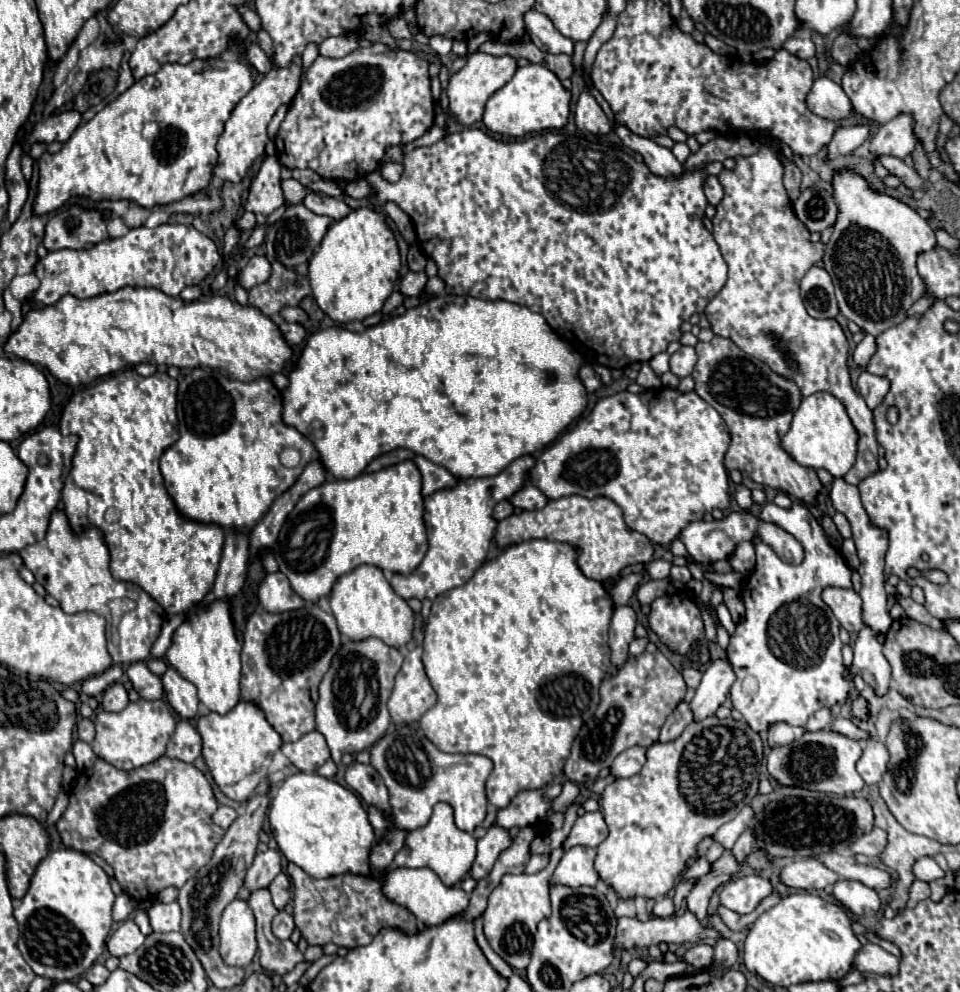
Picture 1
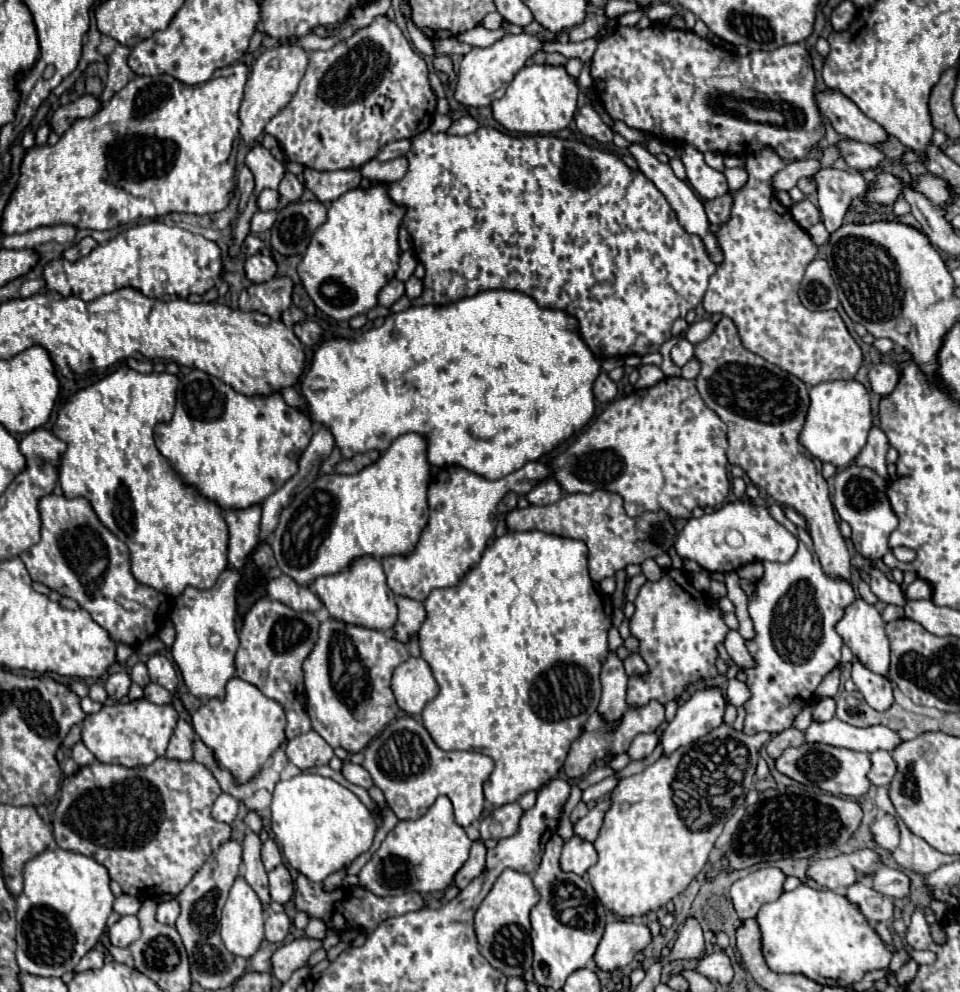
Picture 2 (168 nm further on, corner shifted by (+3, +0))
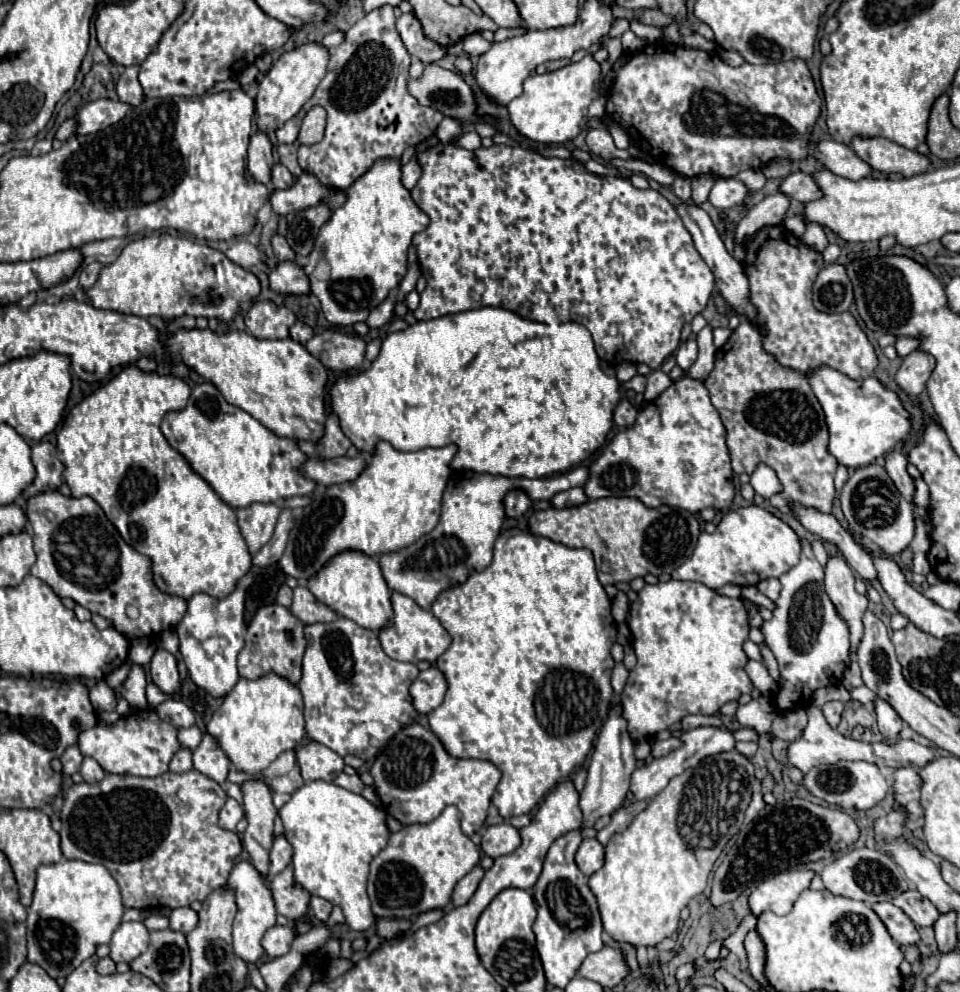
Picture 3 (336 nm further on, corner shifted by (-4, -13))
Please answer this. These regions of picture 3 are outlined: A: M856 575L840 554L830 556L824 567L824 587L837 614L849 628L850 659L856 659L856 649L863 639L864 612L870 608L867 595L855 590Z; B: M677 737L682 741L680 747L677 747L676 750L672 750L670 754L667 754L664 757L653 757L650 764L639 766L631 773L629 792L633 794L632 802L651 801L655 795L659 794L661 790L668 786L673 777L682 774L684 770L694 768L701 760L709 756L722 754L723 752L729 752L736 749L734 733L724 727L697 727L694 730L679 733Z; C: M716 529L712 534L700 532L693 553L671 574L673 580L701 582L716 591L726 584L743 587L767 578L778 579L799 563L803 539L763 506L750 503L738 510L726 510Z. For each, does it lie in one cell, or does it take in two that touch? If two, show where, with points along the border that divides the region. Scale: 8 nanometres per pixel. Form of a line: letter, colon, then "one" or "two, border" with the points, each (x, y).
A: one
B: one
C: one

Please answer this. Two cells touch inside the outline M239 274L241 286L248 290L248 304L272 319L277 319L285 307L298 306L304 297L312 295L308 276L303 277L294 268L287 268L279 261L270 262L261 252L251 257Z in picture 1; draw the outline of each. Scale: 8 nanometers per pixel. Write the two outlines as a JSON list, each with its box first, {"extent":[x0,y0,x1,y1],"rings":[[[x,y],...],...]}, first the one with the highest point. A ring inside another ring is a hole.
[{"extent":[239,252,272,290],"rings":[[[259,252],[247,261],[247,265],[239,271],[239,282],[243,288],[249,290],[268,281],[272,273],[272,262],[266,255]]]},{"extent":[248,261,312,319],"rings":[[[274,261],[268,281],[248,290],[248,304],[277,319],[281,310],[287,306],[298,306],[309,295],[312,294],[308,276],[303,277],[294,268]]]}]

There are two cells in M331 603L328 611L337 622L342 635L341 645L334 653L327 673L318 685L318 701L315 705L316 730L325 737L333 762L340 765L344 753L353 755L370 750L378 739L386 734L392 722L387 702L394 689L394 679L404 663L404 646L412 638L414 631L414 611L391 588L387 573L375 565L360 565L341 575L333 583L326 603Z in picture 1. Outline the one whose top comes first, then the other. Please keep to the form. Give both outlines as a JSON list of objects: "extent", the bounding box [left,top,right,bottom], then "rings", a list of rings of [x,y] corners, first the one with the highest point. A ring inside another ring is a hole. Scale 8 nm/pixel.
[{"extent":[326,565,414,649],"rings":[[[360,565],[347,573],[341,575],[333,583],[331,593],[326,603],[331,603],[328,611],[337,622],[342,637],[356,639],[376,637],[387,645],[404,649],[404,646],[412,638],[414,631],[414,611],[403,599],[391,588],[387,573],[384,573],[375,565]]]},{"extent":[315,637,404,765],"rings":[[[342,637],[341,645],[338,646],[337,653],[334,653],[333,659],[330,662],[329,669],[327,673],[323,675],[319,685],[318,685],[318,701],[315,705],[316,712],[316,730],[325,737],[327,746],[329,746],[331,758],[333,762],[340,765],[341,758],[344,753],[350,753],[353,755],[359,754],[361,751],[370,750],[374,743],[377,742],[378,739],[381,739],[383,735],[386,734],[390,724],[392,722],[391,715],[388,711],[387,702],[390,699],[391,693],[394,689],[394,679],[397,676],[397,672],[400,671],[402,664],[404,663],[404,651],[403,649],[397,648],[396,646],[390,646],[381,641],[380,638],[369,637],[362,638],[361,641],[356,641],[356,639]]]}]

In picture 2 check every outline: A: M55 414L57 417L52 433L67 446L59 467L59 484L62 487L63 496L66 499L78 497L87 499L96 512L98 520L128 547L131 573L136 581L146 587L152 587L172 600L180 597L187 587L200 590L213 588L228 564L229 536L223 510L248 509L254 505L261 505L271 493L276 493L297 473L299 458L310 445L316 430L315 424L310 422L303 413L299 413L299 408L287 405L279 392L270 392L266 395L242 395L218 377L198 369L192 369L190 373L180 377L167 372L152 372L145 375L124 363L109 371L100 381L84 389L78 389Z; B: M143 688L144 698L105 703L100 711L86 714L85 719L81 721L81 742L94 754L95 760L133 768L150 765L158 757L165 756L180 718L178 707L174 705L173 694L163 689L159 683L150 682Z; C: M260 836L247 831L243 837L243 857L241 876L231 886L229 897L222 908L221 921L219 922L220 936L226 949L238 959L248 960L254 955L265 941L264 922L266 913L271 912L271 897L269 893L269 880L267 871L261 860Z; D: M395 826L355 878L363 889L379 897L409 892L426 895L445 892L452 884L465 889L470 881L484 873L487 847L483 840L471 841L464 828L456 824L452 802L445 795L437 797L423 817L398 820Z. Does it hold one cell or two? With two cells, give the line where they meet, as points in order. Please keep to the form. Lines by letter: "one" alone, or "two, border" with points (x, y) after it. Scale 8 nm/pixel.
A: two, border (180, 377), (172, 416), (153, 429), (154, 444), (185, 485), (191, 486), (222, 510)
B: two, border (144, 698), (158, 704), (173, 704)
C: two, border (241, 876), (253, 890), (266, 912)
D: two, border (473, 841), (469, 846), (467, 858), (455, 873), (453, 883)

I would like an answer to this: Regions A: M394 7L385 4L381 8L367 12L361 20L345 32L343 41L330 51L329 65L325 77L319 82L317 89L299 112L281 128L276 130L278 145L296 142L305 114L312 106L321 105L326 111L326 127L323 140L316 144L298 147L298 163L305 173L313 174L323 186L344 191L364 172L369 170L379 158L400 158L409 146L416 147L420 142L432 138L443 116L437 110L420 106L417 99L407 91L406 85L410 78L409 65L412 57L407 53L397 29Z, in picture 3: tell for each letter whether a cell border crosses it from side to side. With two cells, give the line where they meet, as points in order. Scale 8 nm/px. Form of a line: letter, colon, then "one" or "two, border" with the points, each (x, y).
A: one

